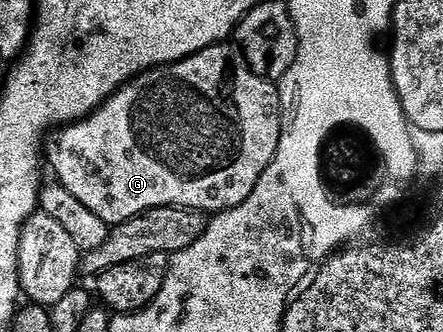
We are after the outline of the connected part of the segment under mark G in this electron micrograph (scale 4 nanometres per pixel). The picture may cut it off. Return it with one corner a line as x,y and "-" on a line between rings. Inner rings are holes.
231,44
210,46
193,56
183,58
179,62
171,62
167,66
156,66
153,70
146,70
132,78
112,98
108,98
102,106
79,122
72,122
58,131
59,139
56,142
48,141
45,146
45,158
55,169
58,185
64,186
89,212
101,216
110,227
119,226
146,210
161,208
162,206
188,206
191,210
204,212
222,212
237,208
251,195
253,188
257,188
257,180
269,168
273,156
279,150
279,137
283,131
283,115
279,105
279,87
270,78
262,78
260,74
251,71
251,65
243,56
243,51

